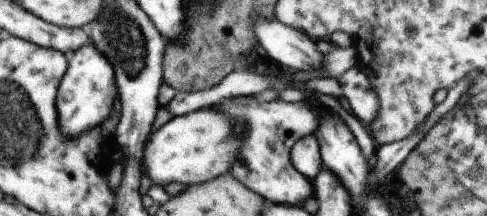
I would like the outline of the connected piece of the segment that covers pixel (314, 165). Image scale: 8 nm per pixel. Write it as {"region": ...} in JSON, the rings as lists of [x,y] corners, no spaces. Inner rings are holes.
{"region":[[[313,134],[304,135],[293,144],[289,154],[293,168],[310,181],[316,177],[316,173],[321,172],[321,155],[318,155],[319,144],[317,137]]]}

